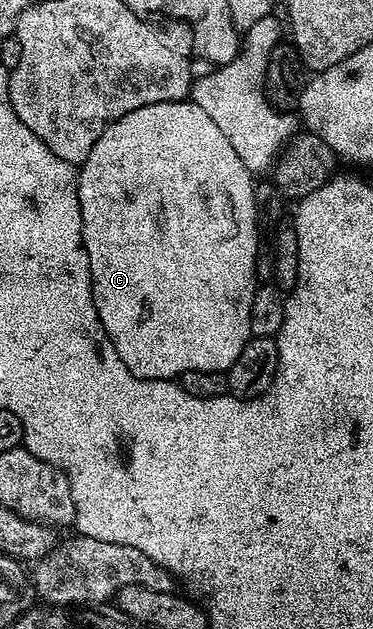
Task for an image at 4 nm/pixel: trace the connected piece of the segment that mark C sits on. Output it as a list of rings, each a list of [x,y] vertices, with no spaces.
[[[189,99],[185,101],[169,101],[168,103],[152,103],[148,107],[136,107],[136,111],[128,111],[128,115],[113,121],[98,136],[92,151],[88,151],[88,159],[78,169],[78,198],[80,199],[80,215],[82,216],[82,242],[88,251],[88,259],[90,260],[94,306],[100,315],[100,323],[104,327],[104,331],[116,347],[124,367],[128,367],[128,371],[132,371],[132,375],[136,375],[140,379],[148,379],[149,381],[169,381],[181,378],[182,374],[188,371],[225,373],[227,369],[232,367],[232,363],[236,363],[236,359],[240,359],[240,351],[244,351],[244,347],[250,342],[252,299],[254,298],[255,289],[260,284],[260,278],[258,278],[258,229],[260,230],[260,218],[258,216],[258,208],[256,207],[256,199],[254,198],[255,184],[255,178],[248,171],[248,167],[244,167],[244,163],[240,163],[240,155],[236,155],[236,151],[229,145],[228,139],[224,139],[224,135],[220,132],[220,127],[216,127],[216,123],[212,123],[211,117],[196,102]]]

